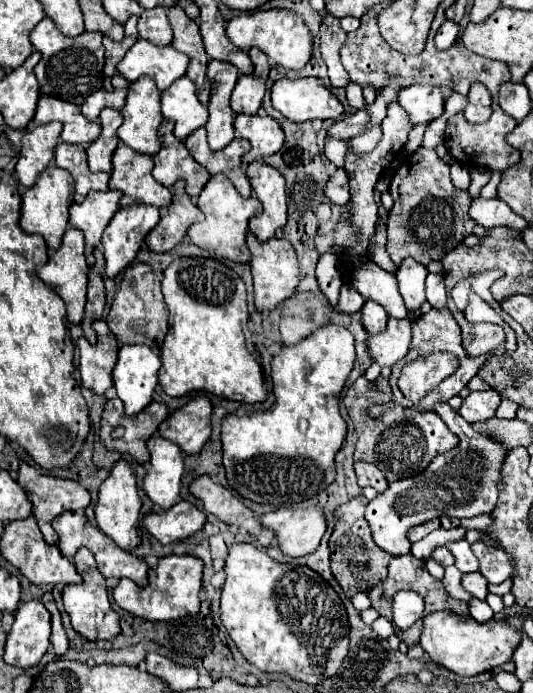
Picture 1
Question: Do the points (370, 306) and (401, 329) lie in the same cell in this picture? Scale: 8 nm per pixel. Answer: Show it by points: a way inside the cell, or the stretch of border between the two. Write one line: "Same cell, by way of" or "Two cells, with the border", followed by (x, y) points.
Two cells, with the border (368, 334), (378, 334), (384, 332), (386, 330), (387, 322), (390, 317)

